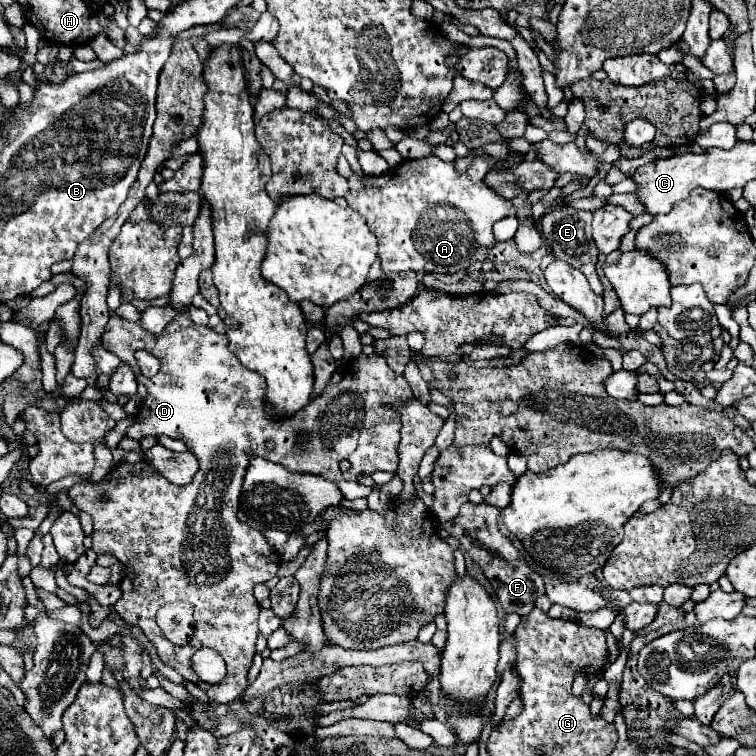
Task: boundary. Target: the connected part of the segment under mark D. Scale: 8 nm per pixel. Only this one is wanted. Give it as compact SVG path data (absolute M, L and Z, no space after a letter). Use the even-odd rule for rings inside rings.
M202 199L200 215L196 217L192 229L194 229L194 253L192 253L192 257L180 261L180 265L178 265L178 269L176 269L176 277L174 277L174 287L172 287L172 293L170 293L170 297L172 297L170 305L178 307L182 313L180 313L180 315L164 329L164 333L160 333L160 335L152 335L152 333L148 333L146 329L140 329L140 321L126 321L126 319L122 319L122 317L118 317L118 315L112 315L110 321L108 321L108 325L104 327L102 343L104 343L104 347L106 347L110 353L118 355L124 363L128 363L128 365L134 369L134 373L136 373L136 377L138 377L138 383L144 383L144 385L148 387L148 395L146 395L144 403L140 405L140 409L138 409L138 413L136 413L136 417L134 417L134 425L126 429L126 435L132 437L132 439L142 439L142 437L146 437L146 435L170 435L170 437L174 437L174 439L182 439L186 445L194 445L194 455L196 455L196 459L198 459L198 463L200 463L200 469L198 469L198 473L194 475L192 483L188 483L188 485L184 485L184 487L176 487L174 483L170 483L168 479L164 479L164 477L162 477L152 465L148 465L148 463L146 463L146 465L144 465L144 463L134 463L134 465L120 463L120 465L116 465L116 467L102 479L102 483L78 483L78 485L74 485L72 489L68 489L68 497L72 499L72 503L74 503L78 509L82 509L82 511L86 511L86 513L92 515L92 521L94 521L94 533L92 533L94 543L92 543L92 549L94 549L98 555L112 553L122 565L128 567L128 573L124 575L122 585L120 585L122 591L124 591L124 595L122 595L122 599L114 605L114 609L118 611L118 615L120 615L126 623L138 625L138 627L148 635L148 639L156 645L160 659L162 659L168 667L174 667L184 679L196 683L200 689L204 689L204 691L208 693L208 699L210 699L210 701L216 701L216 703L232 703L236 697L242 695L242 691L244 691L246 685L248 685L248 679L246 679L246 677L248 677L248 671L250 671L250 665L252 665L252 657L254 657L254 653L256 653L258 613L260 613L260 607L258 607L258 601L256 601L254 595L252 595L252 589L254 589L254 585L272 579L272 577L276 575L278 567L280 567L280 563L278 563L280 557L278 557L278 553L272 551L272 547L268 545L268 541L266 541L266 537L262 535L262 531L250 529L250 525L242 523L242 521L236 517L236 513L238 513L238 503L240 503L242 481L244 481L244 473L246 473L246 469L248 469L248 459L250 459L250 457L264 457L264 459L270 459L272 463L284 465L286 469L290 469L290 471L294 471L294 473L310 473L310 475L320 475L320 477L324 475L324 477L330 479L330 481L342 481L342 479L346 479L346 481L358 481L360 475L372 475L374 471L392 471L392 473L394 473L396 467L398 467L398 451L396 451L396 449L398 449L398 441L400 441L400 419L398 419L398 413L396 413L394 409L390 409L388 405L394 403L394 401L408 401L408 399L414 399L414 395L412 395L412 391L410 391L406 379L404 379L402 375L396 375L396 373L388 367L388 363L384 361L384 357L380 357L380 355L358 355L356 359L352 359L352 361L346 365L348 369L344 369L342 381L336 383L336 385L328 385L320 397L316 397L306 409L302 409L302 413L296 413L294 417L288 417L288 419L284 419L284 421L278 421L278 425L272 423L272 421L268 421L268 419L264 417L264 381L262 381L262 377L260 377L258 373L248 371L246 367L242 367L242 365L238 363L238 359L236 359L236 357L232 355L232 351L228 349L228 337L226 337L226 335L218 335L218 333L212 331L210 327L198 327L198 325L194 325L194 323L188 319L186 311L184 311L184 309L190 305L192 297L198 293L198 275L200 275L200 271L202 271L202 269L210 269L212 263L214 263L212 213L210 213L210 209L208 209L208 201L204 201L204 199ZM138 349L150 351L150 353L154 353L156 357L160 357L162 369L160 369L154 377L144 377L144 375L140 373L138 363L136 359L134 359L134 353L136 353ZM340 461L348 461L348 463L350 463L350 469L348 469L348 471L342 471L342 469L340 469ZM102 493L108 495L108 501L100 501L100 495L102 495ZM168 601L188 601L188 603L192 603L192 605L196 607L196 613L194 613L196 631L194 631L190 643L184 645L184 647L174 647L174 645L162 635L162 631L158 631L158 625L156 625L156 611L160 609L160 605L164 605L164 603L168 603ZM202 647L212 647L212 649L216 649L216 651L224 657L228 673L226 673L226 677L224 677L222 683L216 683L216 685L202 683L202 681L196 677L196 673L192 671L192 667L190 667L190 657L192 657L198 649L202 649Z

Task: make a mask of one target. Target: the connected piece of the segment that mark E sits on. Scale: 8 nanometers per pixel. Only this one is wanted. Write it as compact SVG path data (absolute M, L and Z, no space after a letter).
M562 205L556 211L544 215L542 221L540 221L540 225L542 225L542 235L544 235L546 243L552 247L554 257L558 257L558 259L570 263L572 267L580 269L588 277L594 293L602 295L604 287L602 287L600 279L598 279L598 273L596 273L596 263L598 263L600 251L596 249L596 243L592 241L590 221L592 221L592 213L590 211L576 211L576 209L568 207L568 205Z

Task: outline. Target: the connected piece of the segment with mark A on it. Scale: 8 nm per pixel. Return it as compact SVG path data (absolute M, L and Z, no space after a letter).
M348 143L342 147L342 155L354 171L354 177L348 179L350 193L346 195L346 203L366 219L370 231L376 235L380 245L378 257L386 273L408 269L456 273L486 259L488 251L496 243L492 225L502 217L516 213L516 209L508 199L500 197L490 185L486 185L484 177L494 167L508 169L524 159L516 151L506 159L494 159L484 155L480 149L470 149L468 153L474 161L464 173L456 171L454 163L440 161L438 157L426 157L408 159L384 175L368 177L358 165L356 147Z

